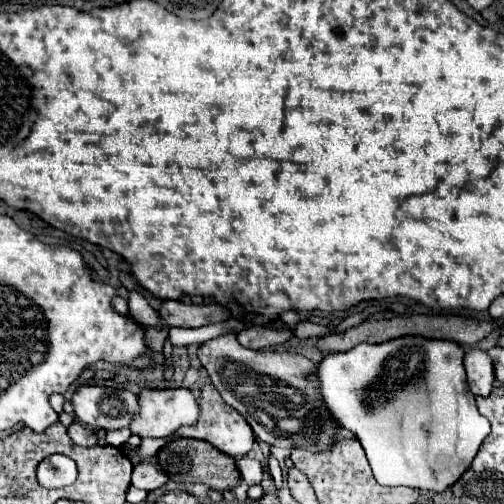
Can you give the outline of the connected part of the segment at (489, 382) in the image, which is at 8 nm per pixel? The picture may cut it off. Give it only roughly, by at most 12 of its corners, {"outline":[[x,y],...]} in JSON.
{"outline":[[484,349],[464,355],[468,387],[486,397],[494,387],[494,363]]}

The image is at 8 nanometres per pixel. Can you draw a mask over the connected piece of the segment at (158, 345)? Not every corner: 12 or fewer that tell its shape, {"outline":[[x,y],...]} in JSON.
{"outline":[[146,327],[152,351],[162,351],[168,329]]}

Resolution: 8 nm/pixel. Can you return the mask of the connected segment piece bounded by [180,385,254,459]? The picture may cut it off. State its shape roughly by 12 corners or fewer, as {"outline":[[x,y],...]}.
{"outline":[[212,385],[202,387],[200,421],[180,429],[240,459],[254,445],[246,419]]}

